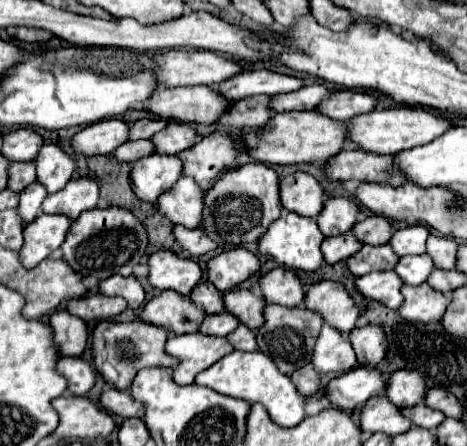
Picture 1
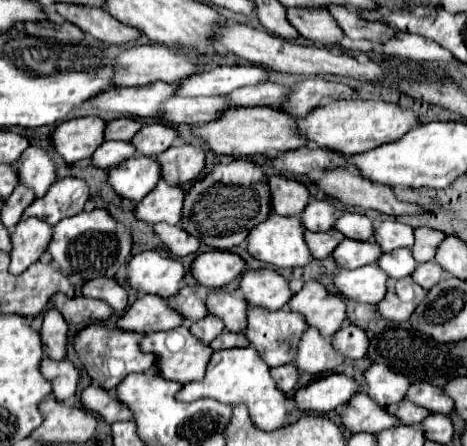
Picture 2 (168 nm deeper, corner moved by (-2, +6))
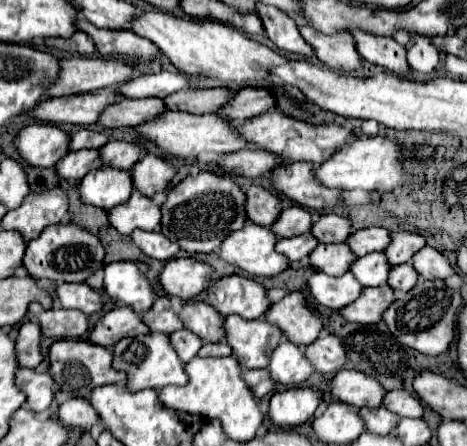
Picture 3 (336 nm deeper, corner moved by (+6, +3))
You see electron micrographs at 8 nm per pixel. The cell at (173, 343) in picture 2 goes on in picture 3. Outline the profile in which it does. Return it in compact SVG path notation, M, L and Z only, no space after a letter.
M152 332L134 338L124 338L114 346L114 368L124 370L128 374L128 390L144 390L144 388L164 388L168 384L184 386L188 382L188 374L184 372L184 362L176 356L172 342L168 342L170 334Z

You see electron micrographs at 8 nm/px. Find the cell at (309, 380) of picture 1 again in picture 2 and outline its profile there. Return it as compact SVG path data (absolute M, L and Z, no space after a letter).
M290 363L290 365L274 367L274 369L270 371L270 375L274 377L274 381L276 381L278 389L280 389L284 395L288 395L288 397L290 397L290 395L296 391L296 381L298 381L300 373L298 373L298 369L294 369L294 365L292 365L292 363Z

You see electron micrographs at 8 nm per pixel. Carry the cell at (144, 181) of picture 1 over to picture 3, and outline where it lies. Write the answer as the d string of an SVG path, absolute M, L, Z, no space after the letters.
M102 166L96 172L88 172L80 184L80 198L84 204L92 204L104 210L112 210L124 204L132 194L132 174L128 170Z

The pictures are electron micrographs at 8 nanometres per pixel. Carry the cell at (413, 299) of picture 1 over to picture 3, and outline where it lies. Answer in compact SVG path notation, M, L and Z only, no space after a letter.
M388 284L376 286L376 288L364 288L360 298L354 300L352 304L348 304L346 308L342 308L340 314L348 322L374 324L374 322L382 320L384 308L388 308L388 304L392 304L392 300L396 300L396 292L394 292L394 288L388 288Z

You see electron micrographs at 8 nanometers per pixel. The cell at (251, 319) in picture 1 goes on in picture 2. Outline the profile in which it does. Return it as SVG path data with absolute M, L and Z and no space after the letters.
M214 289L206 297L206 309L210 315L224 321L224 329L232 333L242 333L246 329L246 301L238 293L226 293Z

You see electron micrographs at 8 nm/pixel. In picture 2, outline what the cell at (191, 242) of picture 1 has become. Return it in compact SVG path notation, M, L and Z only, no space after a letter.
M156 223L154 225L154 233L160 237L160 241L170 249L172 255L176 257L184 257L190 253L196 253L200 247L200 241L196 241L196 237L190 237L188 233L184 233L184 229L180 229L178 225L164 225L164 223Z

